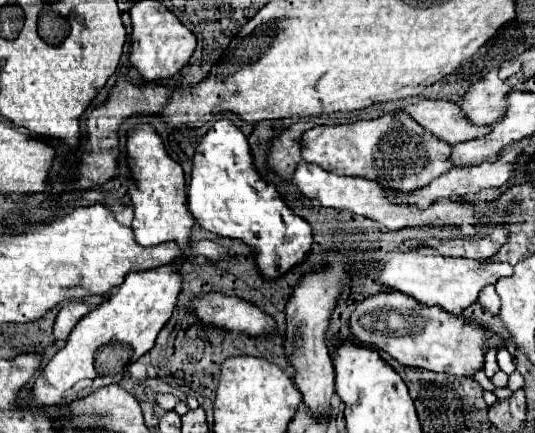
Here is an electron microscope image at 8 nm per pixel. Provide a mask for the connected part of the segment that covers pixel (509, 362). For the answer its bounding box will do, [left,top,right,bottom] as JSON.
[497,349,515,375]

